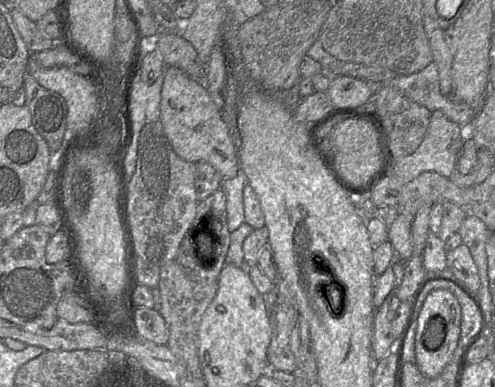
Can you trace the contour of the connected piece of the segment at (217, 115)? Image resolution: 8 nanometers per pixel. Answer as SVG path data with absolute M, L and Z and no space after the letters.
M165 66L165 78L161 90L160 121L175 153L183 160L197 163L205 161L212 165L224 179L237 176L239 160L220 110L213 102L207 88L174 66Z

